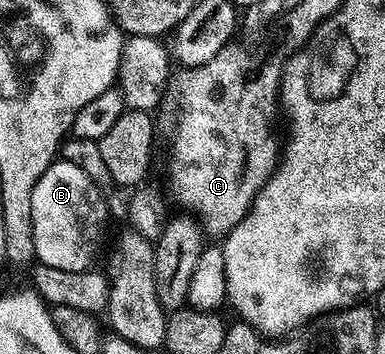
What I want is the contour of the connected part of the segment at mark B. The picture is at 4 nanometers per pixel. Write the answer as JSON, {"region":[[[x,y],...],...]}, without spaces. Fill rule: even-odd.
{"region":[[[62,160],[51,163],[51,167],[44,172],[41,180],[37,180],[37,184],[33,188],[33,244],[35,245],[35,258],[42,265],[49,268],[62,268],[64,272],[81,272],[92,269],[91,261],[95,258],[95,249],[98,248],[99,241],[103,238],[103,225],[107,222],[107,202],[103,199],[103,193],[104,191],[96,186],[93,180],[89,180],[89,176],[85,176],[85,172],[81,172],[81,168],[77,168],[77,164],[69,164]]]}

